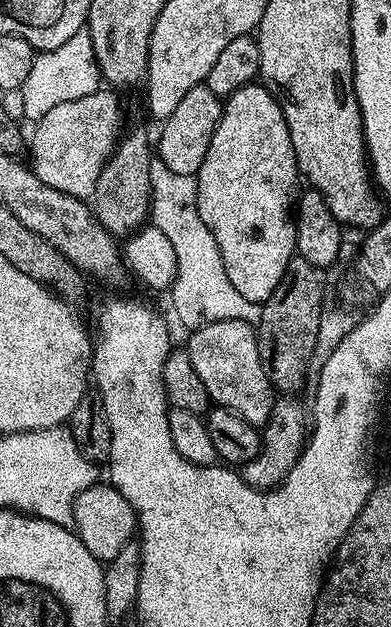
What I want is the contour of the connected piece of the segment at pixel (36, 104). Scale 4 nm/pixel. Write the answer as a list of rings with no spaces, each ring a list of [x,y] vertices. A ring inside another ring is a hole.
[[[83,31],[72,35],[68,43],[60,43],[60,47],[39,52],[32,63],[27,81],[20,88],[22,109],[30,123],[36,123],[52,107],[60,107],[60,103],[72,103],[76,99],[84,99],[86,95],[99,92],[100,74],[96,55],[92,47],[89,32]]]

